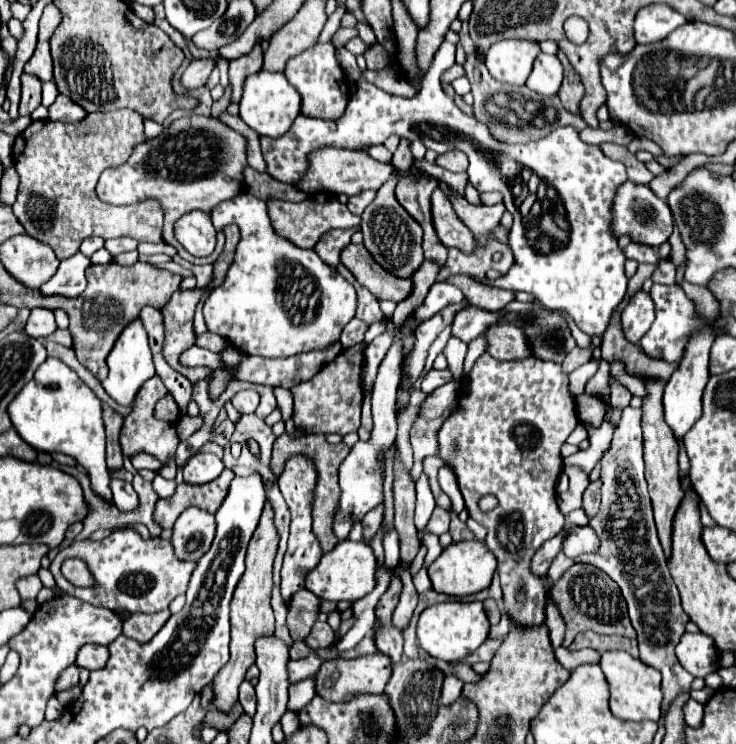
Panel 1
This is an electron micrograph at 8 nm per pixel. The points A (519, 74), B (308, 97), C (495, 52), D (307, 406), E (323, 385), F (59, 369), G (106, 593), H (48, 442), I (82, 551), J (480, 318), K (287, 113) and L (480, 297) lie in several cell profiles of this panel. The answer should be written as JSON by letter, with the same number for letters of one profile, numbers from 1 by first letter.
{"A":1,"B":2,"C":1,"D":3,"E":3,"F":4,"G":5,"H":4,"I":5,"J":6,"K":7,"L":8}

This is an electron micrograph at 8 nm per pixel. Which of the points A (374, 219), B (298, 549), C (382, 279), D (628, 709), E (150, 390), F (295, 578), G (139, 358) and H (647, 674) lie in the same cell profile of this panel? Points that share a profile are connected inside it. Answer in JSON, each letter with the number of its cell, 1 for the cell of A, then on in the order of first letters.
{"A":1,"B":2,"C":3,"D":4,"E":5,"F":2,"G":6,"H":4}

